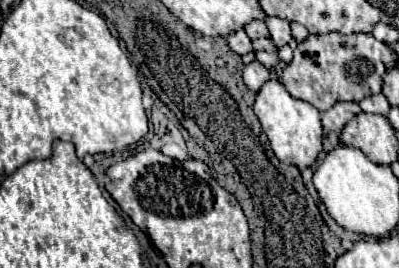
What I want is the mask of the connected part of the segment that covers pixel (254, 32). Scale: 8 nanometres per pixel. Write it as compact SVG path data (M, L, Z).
M251 21L249 25L245 25L245 31L251 39L261 39L261 37L269 37L269 31L265 27L263 21Z

